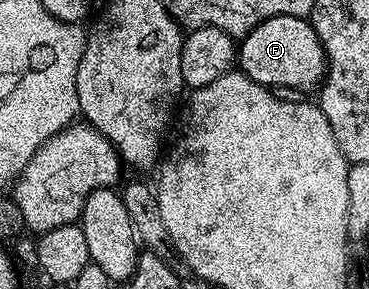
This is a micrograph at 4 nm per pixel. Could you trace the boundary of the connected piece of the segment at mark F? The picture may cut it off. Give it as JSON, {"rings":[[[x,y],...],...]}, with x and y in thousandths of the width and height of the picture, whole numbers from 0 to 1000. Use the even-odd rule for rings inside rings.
{"rings":[[[745,55],[721,62],[648,142],[645,235],[702,291],[786,298],[832,322],[875,280],[883,197],[862,118],[827,59]]]}

